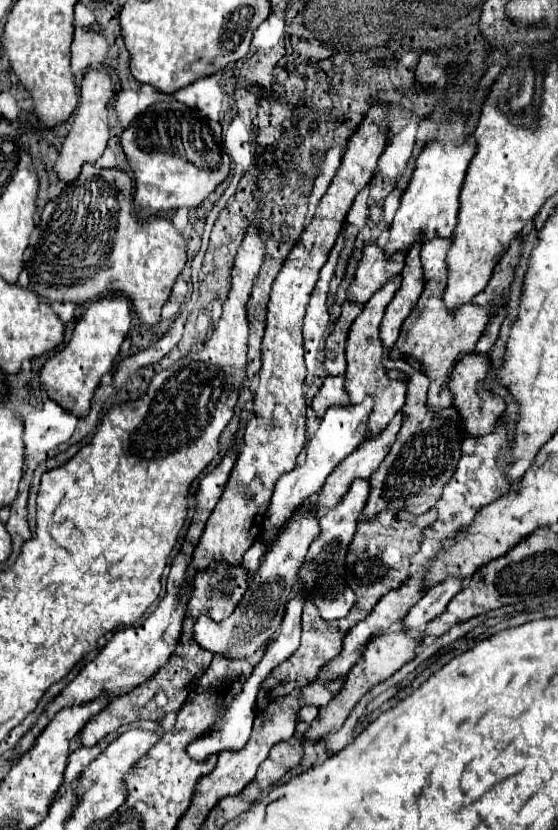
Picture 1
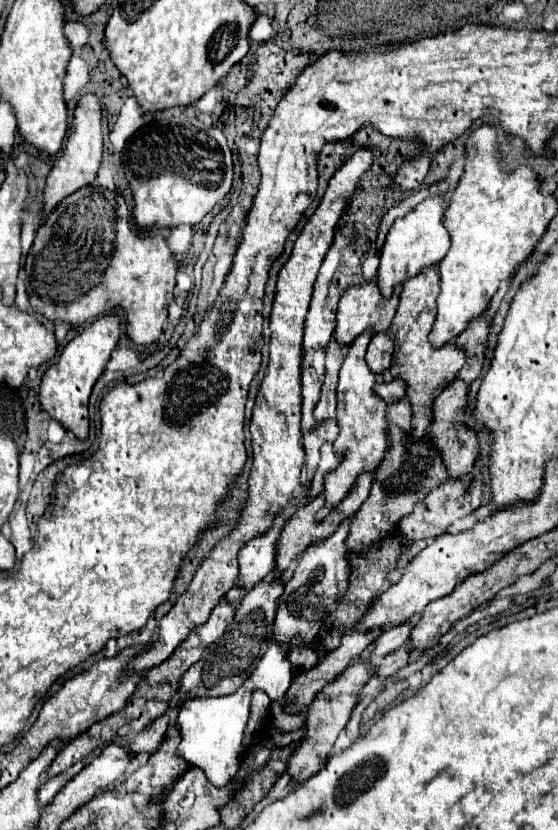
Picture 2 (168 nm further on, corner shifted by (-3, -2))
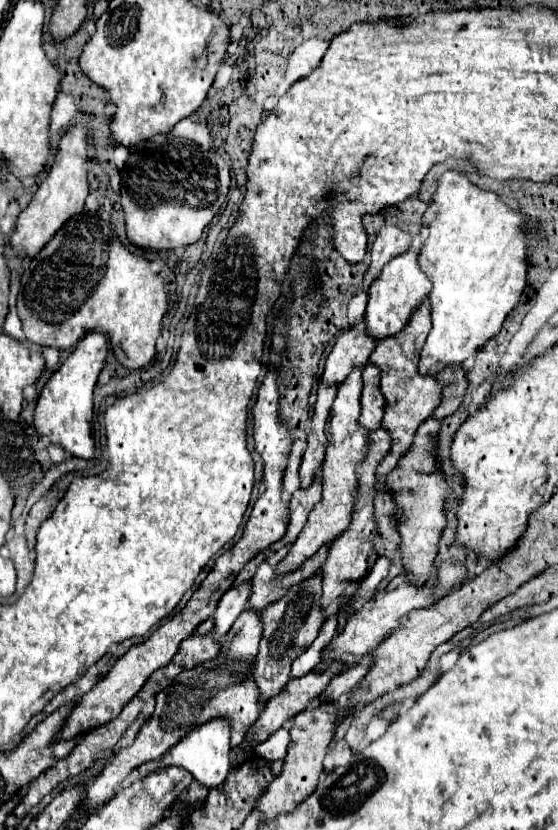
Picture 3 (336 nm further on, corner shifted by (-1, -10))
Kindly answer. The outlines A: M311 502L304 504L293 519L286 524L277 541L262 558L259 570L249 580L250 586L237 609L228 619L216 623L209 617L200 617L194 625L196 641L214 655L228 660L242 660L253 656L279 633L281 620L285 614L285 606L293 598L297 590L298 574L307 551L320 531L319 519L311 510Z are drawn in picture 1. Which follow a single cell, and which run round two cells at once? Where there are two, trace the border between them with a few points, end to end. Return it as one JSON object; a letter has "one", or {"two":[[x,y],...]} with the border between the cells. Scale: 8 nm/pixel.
{"A":"one"}

